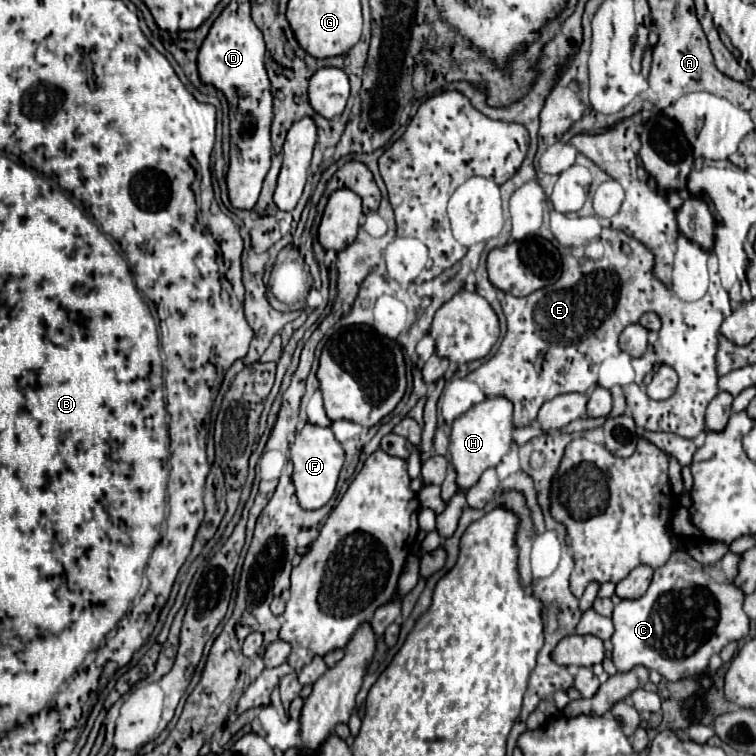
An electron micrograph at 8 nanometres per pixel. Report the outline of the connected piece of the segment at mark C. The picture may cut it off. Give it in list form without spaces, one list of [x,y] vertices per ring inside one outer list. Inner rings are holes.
[[[678,550],[670,560],[654,570],[654,578],[644,596],[622,600],[614,606],[612,622],[612,662],[618,672],[634,666],[658,670],[666,680],[682,680],[708,666],[712,654],[726,644],[748,634],[750,620],[742,610],[744,592],[734,584],[740,556],[728,552],[718,564],[704,566]]]

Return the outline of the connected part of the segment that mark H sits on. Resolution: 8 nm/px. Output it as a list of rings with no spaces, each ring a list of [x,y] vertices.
[[[504,396],[486,398],[484,402],[472,406],[468,412],[464,412],[460,418],[452,424],[450,434],[450,460],[458,472],[458,486],[468,490],[478,482],[484,470],[496,466],[502,456],[510,450],[512,444],[512,402]]]

